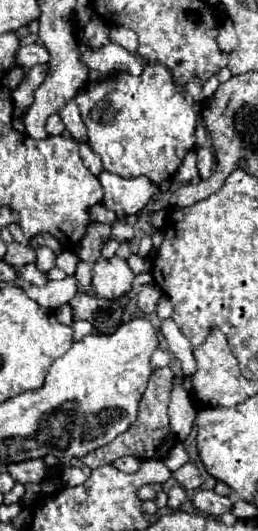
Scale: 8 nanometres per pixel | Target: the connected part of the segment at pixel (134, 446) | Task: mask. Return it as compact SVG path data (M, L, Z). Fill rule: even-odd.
M158 368L158 370L154 370L150 374L148 388L146 388L144 396L140 398L136 422L126 432L122 432L120 436L116 436L110 444L106 444L106 446L102 446L102 448L86 454L82 458L82 462L88 468L100 468L104 464L112 464L116 458L122 458L122 456L136 456L140 460L156 458L156 454L160 454L160 452L154 452L154 450L158 446L162 446L164 442L168 442L168 438L172 438L172 430L168 426L168 398L170 398L170 390L172 390L172 380L174 380L174 372L170 368Z

